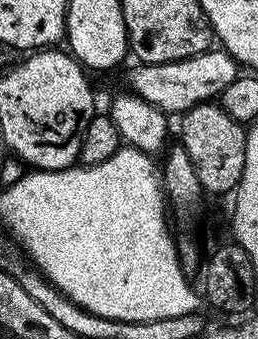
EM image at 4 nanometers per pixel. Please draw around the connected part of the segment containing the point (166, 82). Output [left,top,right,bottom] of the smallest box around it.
[128,47,239,115]

